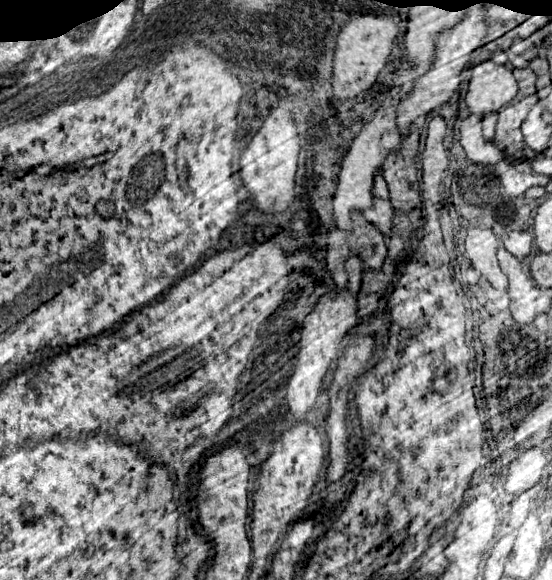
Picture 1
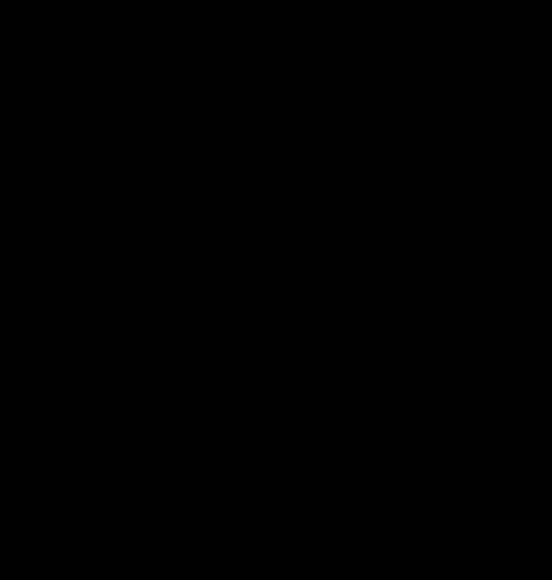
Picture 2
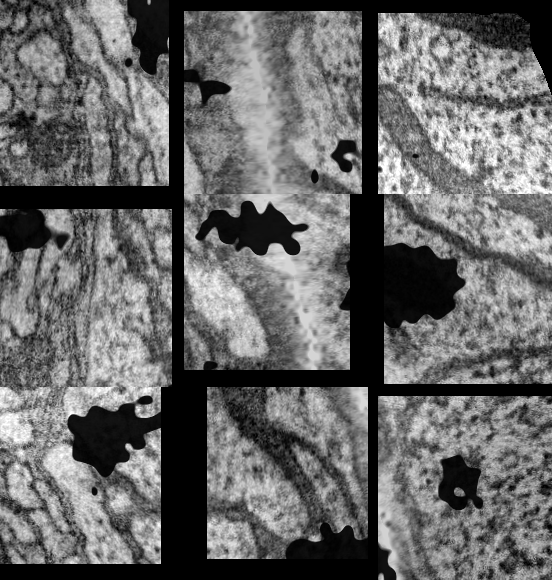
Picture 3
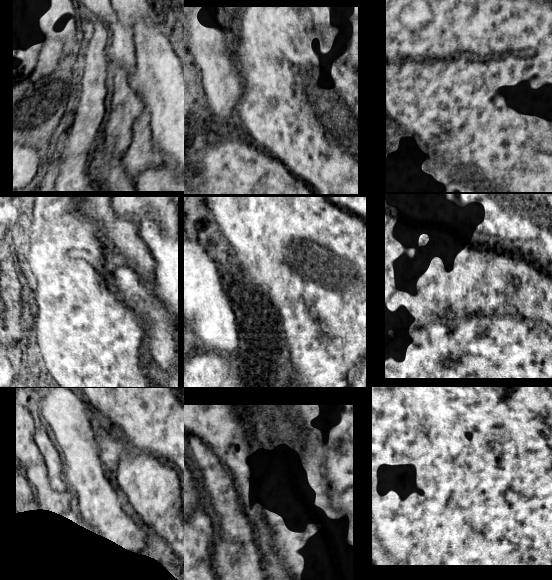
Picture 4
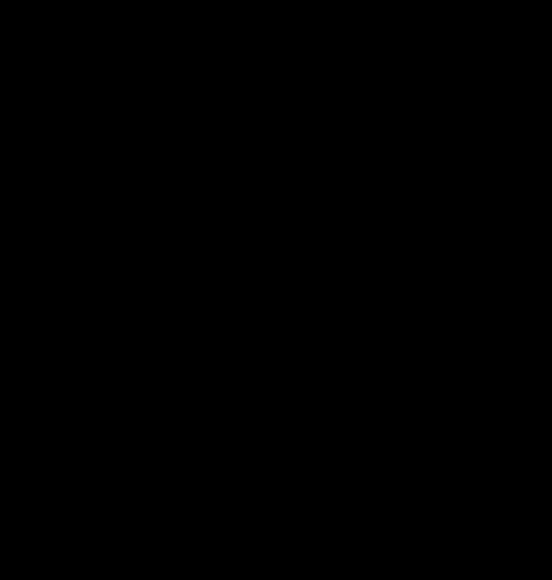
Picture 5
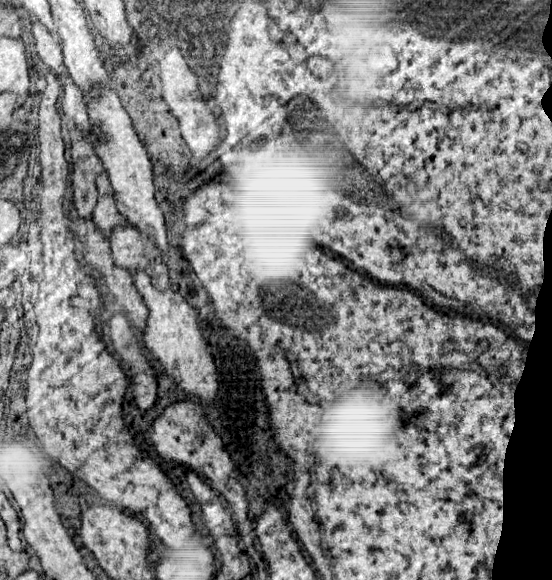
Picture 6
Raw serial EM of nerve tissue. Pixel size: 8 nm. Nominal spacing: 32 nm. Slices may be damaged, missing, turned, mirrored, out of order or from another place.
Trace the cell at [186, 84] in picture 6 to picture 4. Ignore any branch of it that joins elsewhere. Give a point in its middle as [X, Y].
[222, 82]

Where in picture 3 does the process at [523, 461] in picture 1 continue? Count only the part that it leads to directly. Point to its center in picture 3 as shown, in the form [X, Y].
[14, 430]

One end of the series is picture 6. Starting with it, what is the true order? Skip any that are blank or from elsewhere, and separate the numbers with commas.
6, 4, 3, 1

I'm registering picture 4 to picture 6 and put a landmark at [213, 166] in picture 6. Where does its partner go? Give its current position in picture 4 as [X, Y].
[231, 121]

